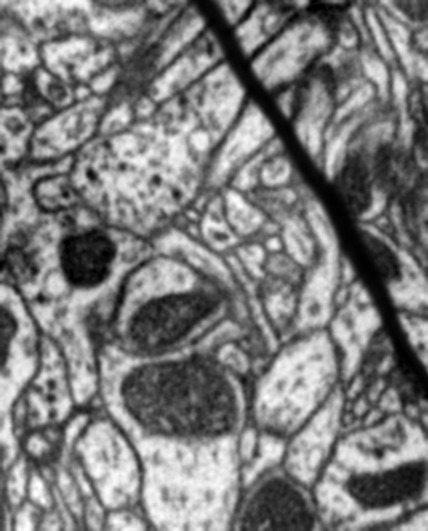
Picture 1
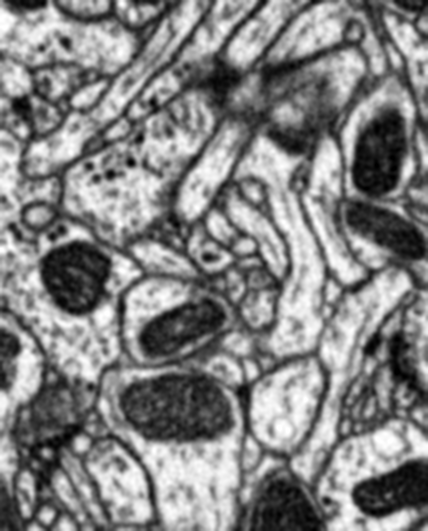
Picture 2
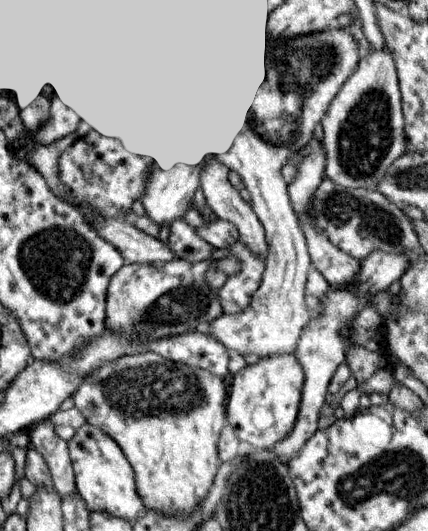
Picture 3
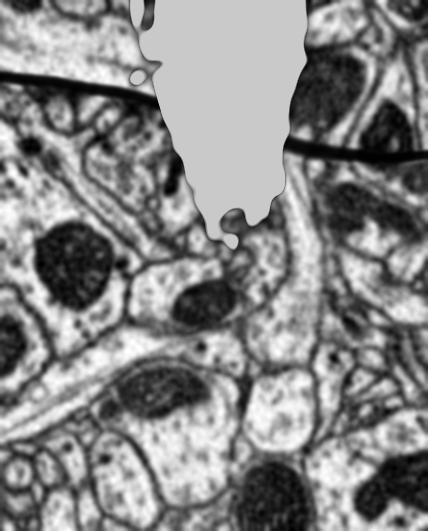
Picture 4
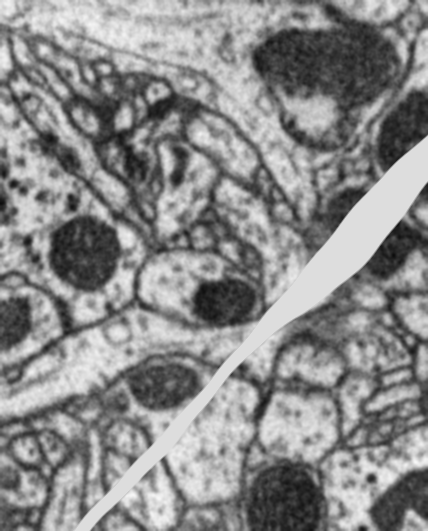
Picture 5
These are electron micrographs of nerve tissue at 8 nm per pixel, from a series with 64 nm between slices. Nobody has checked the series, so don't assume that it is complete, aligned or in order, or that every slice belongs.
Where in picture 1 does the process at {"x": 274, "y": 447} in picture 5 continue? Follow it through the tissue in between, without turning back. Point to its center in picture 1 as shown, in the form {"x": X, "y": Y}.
{"x": 300, "y": 376}

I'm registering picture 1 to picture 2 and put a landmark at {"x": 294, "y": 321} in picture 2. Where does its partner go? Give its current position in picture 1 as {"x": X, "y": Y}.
{"x": 308, "y": 305}

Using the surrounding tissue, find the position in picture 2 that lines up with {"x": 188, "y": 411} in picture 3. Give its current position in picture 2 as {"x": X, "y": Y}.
{"x": 206, "y": 423}

